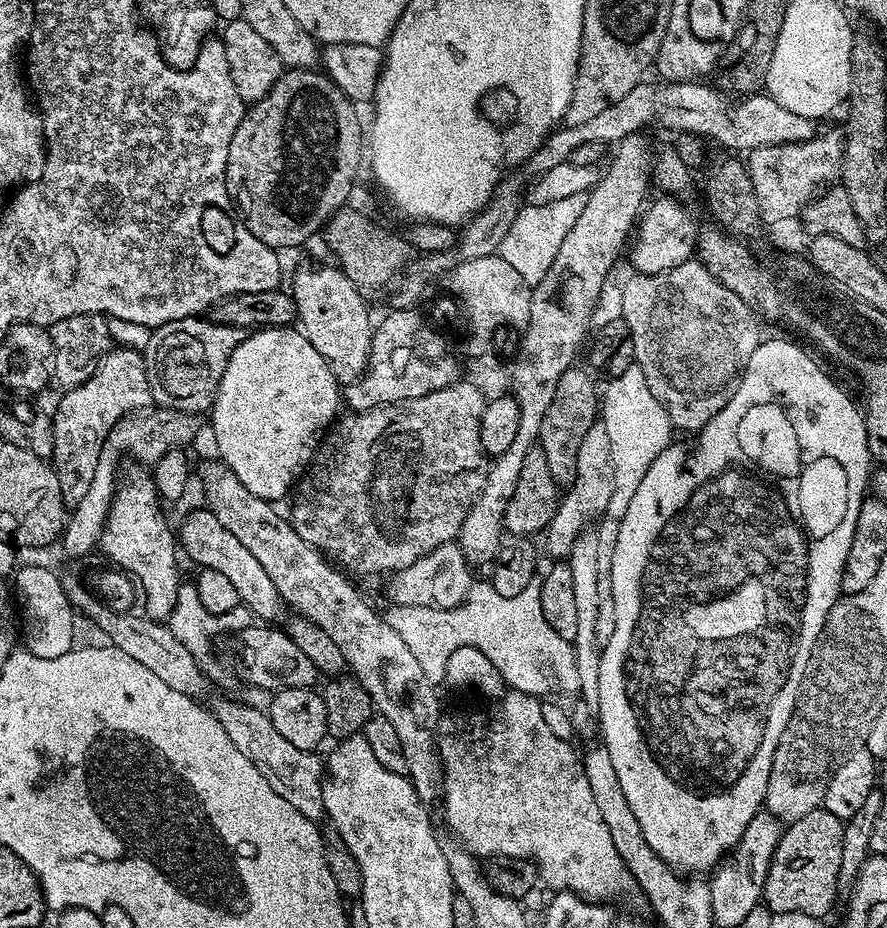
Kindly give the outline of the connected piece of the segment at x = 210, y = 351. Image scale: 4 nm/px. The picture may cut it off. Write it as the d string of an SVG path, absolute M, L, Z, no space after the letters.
M191 316L153 328L152 337L142 350L153 403L165 410L197 414L209 411L222 374L242 340L241 329L216 324L210 318Z

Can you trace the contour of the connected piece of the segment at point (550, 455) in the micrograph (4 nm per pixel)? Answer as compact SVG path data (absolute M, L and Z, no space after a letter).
M579 366L568 367L558 380L554 389L554 398L550 401L550 406L546 409L545 417L542 418L541 432L538 446L546 454L546 466L550 466L550 474L555 478L557 485L567 486L572 483L576 476L578 466L578 446L582 446L589 439L588 431L592 428L592 423L598 420L598 386L583 372Z

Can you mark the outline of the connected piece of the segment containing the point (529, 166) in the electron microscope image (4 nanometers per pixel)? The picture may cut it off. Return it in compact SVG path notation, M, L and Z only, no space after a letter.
M643 80L632 85L626 97L602 110L597 117L549 133L542 146L530 158L504 173L503 179L500 180L499 195L506 198L513 194L514 188L523 191L542 173L567 163L576 146L585 142L617 144L626 136L654 123L657 118L662 127L672 130L671 133L689 132L709 141L712 139L720 144L719 147L732 152L749 152L760 147L798 143L809 140L816 134L815 121L786 110L777 100L762 92L735 100L717 87L706 86L707 83L704 82L650 81Z

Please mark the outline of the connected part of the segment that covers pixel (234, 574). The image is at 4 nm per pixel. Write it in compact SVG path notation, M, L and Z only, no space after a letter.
M201 506L195 512L183 517L178 524L178 544L184 552L193 560L200 564L201 569L217 571L224 577L230 578L230 583L237 590L240 596L240 604L247 608L253 617L261 616L261 621L276 622L280 616L280 611L286 608L283 600L278 594L278 586L274 586L274 581L266 574L266 569L255 560L254 554L214 518L214 514L209 512L207 507Z

